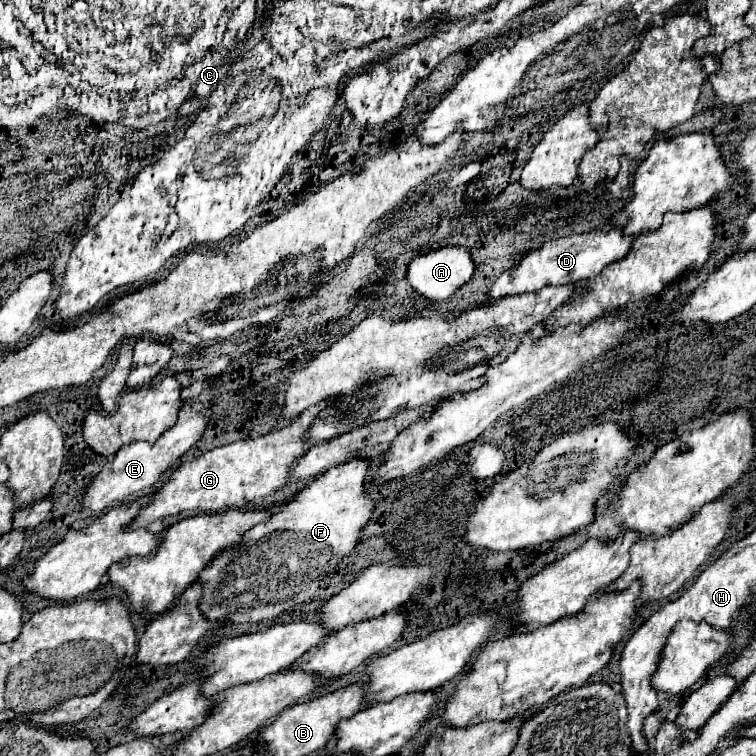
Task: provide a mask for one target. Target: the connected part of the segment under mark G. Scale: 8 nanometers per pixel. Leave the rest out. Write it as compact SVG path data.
M308 408L276 432L218 446L198 460L182 464L156 494L156 498L132 522L132 528L148 526L154 520L168 518L184 510L202 510L210 514L224 508L244 508L258 498L266 498L276 490L282 490L284 484L290 480L292 464L296 464L296 460L300 460L300 456L304 456L304 452L308 452L310 448L308 432L312 430L312 424L314 408Z

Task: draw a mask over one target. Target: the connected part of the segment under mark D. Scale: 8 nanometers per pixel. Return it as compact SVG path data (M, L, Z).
M610 228L610 230L594 230L588 234L578 234L578 236L568 236L568 238L546 242L542 248L530 250L516 266L506 270L492 284L490 298L534 292L548 284L562 286L562 284L570 284L570 282L580 282L584 278L586 280L596 278L602 272L602 268L628 256L628 252L632 250L632 240L634 240L634 236L626 236L622 232L622 228Z

